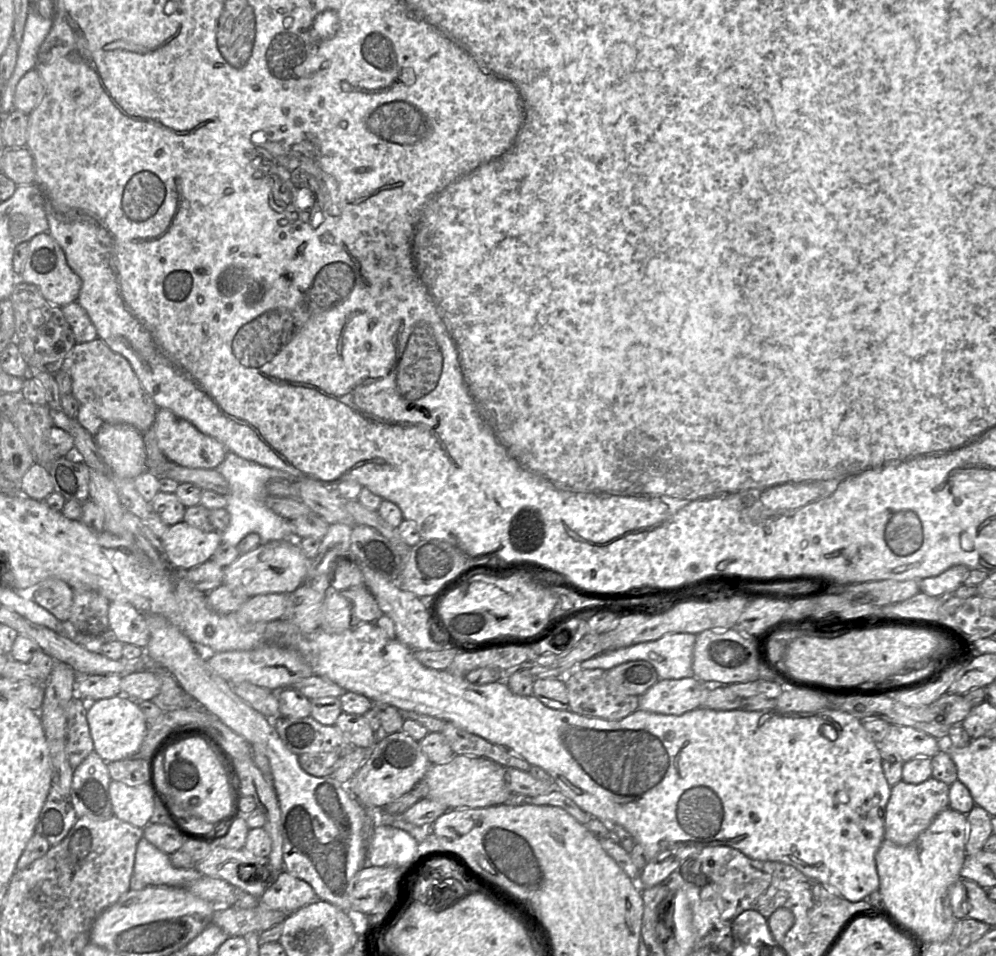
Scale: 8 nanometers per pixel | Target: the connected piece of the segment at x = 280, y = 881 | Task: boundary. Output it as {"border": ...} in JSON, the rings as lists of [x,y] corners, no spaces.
{"border":[[[283,870],[258,901],[268,909],[292,914],[316,900],[320,899],[309,883]]]}

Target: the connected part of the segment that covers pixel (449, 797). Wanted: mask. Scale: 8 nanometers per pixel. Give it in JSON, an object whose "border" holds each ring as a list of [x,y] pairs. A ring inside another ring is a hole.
{"border":[[[455,755],[446,764],[432,764],[424,781],[428,785],[426,798],[446,805],[449,809],[475,809],[501,805],[511,795],[502,765],[480,757]]]}

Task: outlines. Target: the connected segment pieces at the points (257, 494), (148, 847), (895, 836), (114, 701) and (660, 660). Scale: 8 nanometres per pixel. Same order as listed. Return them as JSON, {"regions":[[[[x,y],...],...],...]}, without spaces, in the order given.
{"regions":[[[[227,452],[224,461],[215,468],[228,482],[229,493],[225,496],[225,509],[230,515],[229,526],[220,533],[222,542],[236,546],[246,535],[257,533],[261,545],[277,540],[296,540],[292,532],[292,521],[275,514],[267,505],[267,483],[272,479],[292,483],[294,479],[285,471],[269,468]]],[[[142,836],[136,848],[130,890],[161,885],[184,887],[202,876],[196,869],[175,867],[168,854]]],[[[933,777],[919,784],[901,780],[892,786],[885,812],[885,839],[900,846],[912,843],[941,811],[949,807],[949,788]]],[[[122,693],[110,698],[88,701],[87,721],[94,751],[106,762],[135,756],[147,731],[145,717],[138,702]]],[[[667,633],[654,641],[642,642],[627,647],[604,651],[594,657],[576,664],[575,667],[572,667],[570,670],[609,670],[628,661],[644,660],[649,662],[654,667],[659,680],[692,677],[694,675],[692,661],[695,641],[696,635],[691,633]]]]}

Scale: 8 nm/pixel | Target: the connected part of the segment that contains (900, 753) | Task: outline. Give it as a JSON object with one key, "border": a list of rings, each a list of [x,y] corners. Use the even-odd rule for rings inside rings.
{"border":[[[891,725],[889,733],[878,744],[885,758],[899,758],[902,763],[920,756],[934,757],[940,750],[938,739],[921,730],[902,725]]]}

